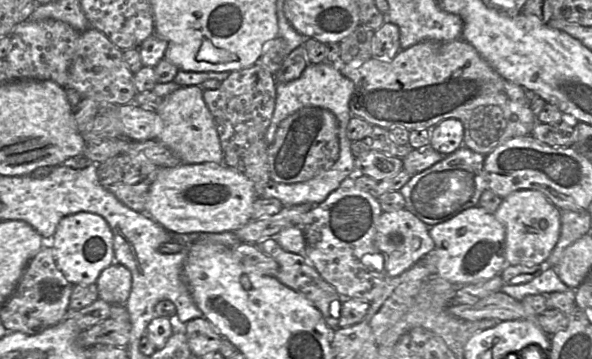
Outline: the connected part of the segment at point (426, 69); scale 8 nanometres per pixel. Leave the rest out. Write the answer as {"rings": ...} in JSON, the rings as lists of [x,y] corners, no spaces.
{"rings":[[[426,40],[408,49],[400,50],[392,60],[381,60],[378,58],[370,58],[361,64],[339,64],[338,69],[343,76],[347,77],[354,83],[354,91],[349,101],[350,111],[353,116],[362,118],[372,125],[390,130],[392,128],[403,127],[411,130],[431,130],[440,122],[447,119],[457,119],[463,124],[463,146],[473,152],[487,155],[495,147],[501,145],[509,139],[530,135],[536,123],[536,117],[532,114],[528,103],[525,99],[525,89],[513,82],[510,82],[498,74],[488,62],[477,52],[477,50],[468,42],[458,40]]]}

